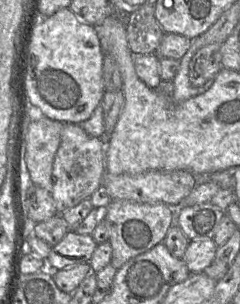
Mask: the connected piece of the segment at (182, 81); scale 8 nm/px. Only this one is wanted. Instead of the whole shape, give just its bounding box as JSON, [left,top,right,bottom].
[173,38,215,103]

